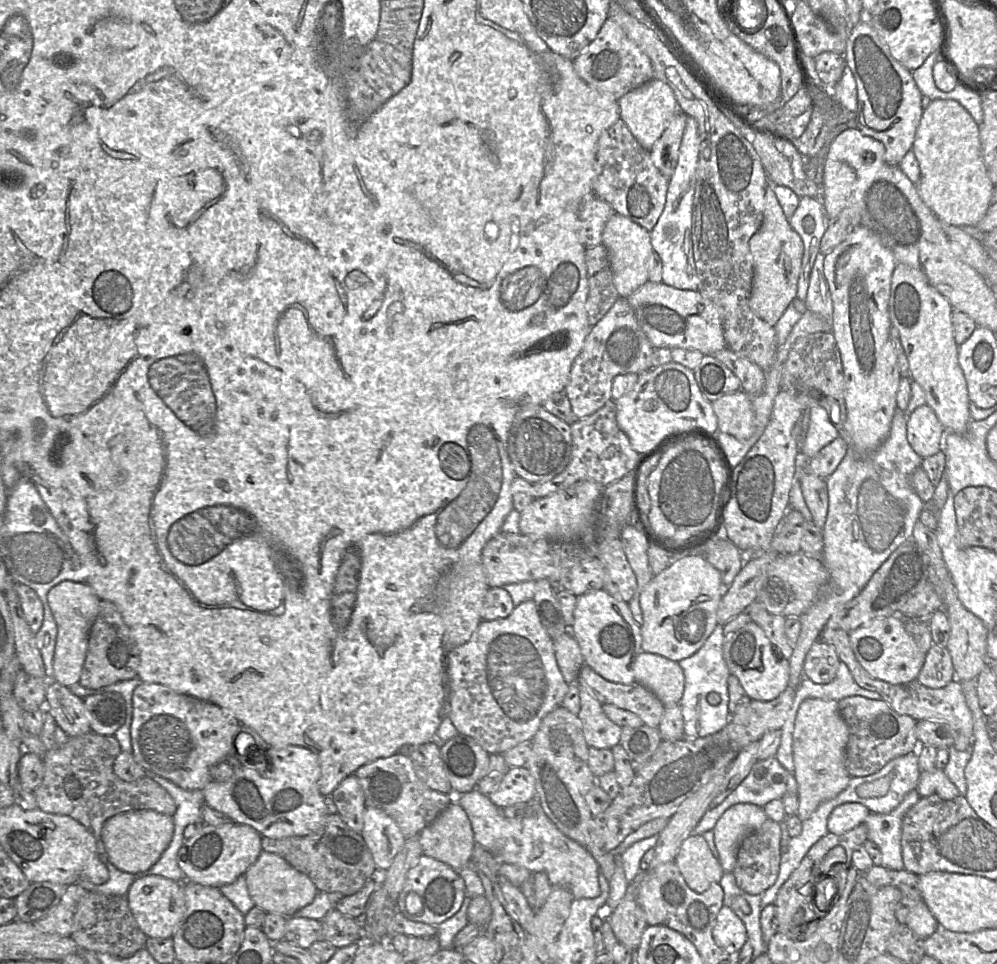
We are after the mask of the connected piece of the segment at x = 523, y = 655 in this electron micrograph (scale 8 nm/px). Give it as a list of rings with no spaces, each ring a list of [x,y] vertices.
[[[533,599],[524,601],[519,605],[514,606],[512,612],[506,618],[499,618],[491,621],[482,620],[473,632],[470,639],[466,643],[455,647],[448,654],[446,674],[448,689],[446,716],[451,720],[458,733],[473,738],[490,755],[502,755],[502,753],[508,749],[524,741],[531,741],[539,729],[542,719],[562,704],[562,700],[568,690],[568,685],[564,681],[556,662],[553,649],[553,640],[549,637],[545,628],[541,624]]]

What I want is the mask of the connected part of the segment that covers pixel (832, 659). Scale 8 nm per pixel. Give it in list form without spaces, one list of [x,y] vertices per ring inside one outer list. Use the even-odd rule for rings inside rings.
[[[817,640],[805,656],[803,677],[816,684],[830,683],[836,676],[840,662],[833,646]]]

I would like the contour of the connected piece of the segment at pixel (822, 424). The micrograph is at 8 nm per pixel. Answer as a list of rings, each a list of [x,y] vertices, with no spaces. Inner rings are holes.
[[[819,406],[811,407],[808,431],[800,444],[800,453],[810,460],[839,436],[840,432],[830,421],[827,412]]]

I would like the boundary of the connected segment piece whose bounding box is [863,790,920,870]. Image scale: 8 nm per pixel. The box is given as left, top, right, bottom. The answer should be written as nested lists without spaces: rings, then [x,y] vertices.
[[[911,790],[890,813],[870,812],[863,821],[868,829],[868,840],[874,842],[881,852],[881,866],[891,870],[904,869],[901,848],[902,820],[919,799],[917,791]]]

